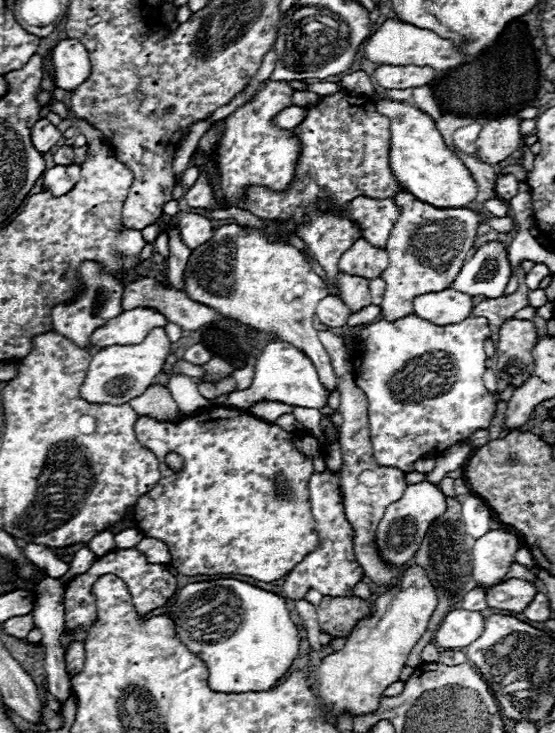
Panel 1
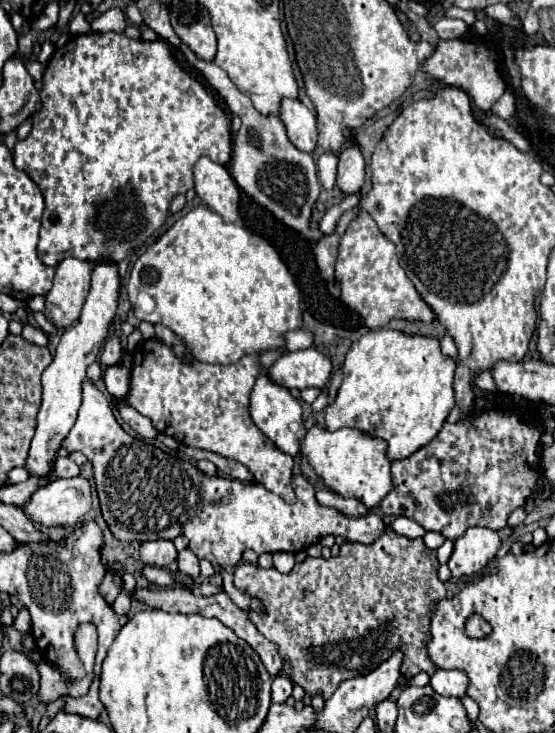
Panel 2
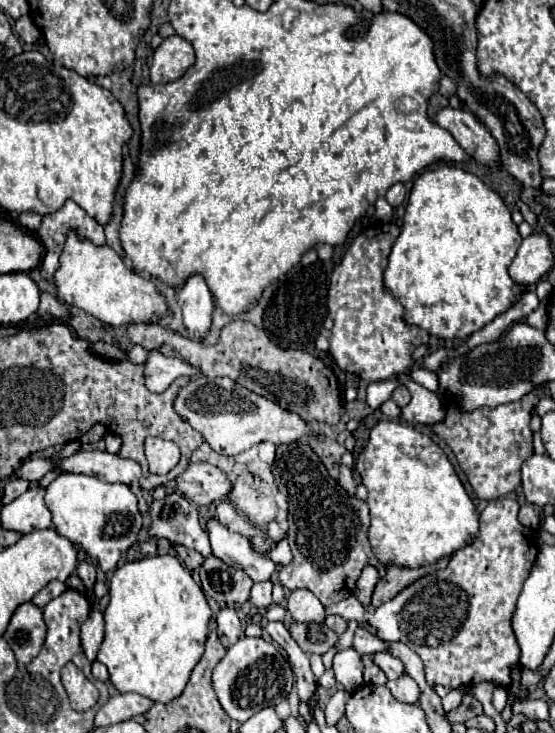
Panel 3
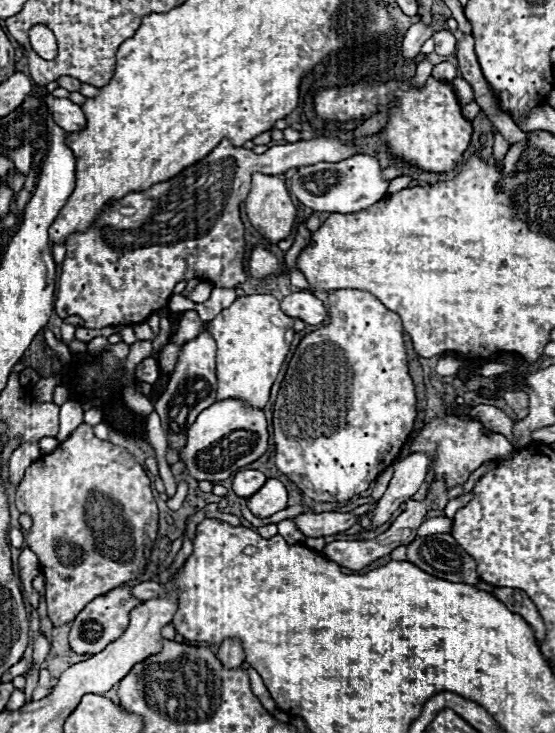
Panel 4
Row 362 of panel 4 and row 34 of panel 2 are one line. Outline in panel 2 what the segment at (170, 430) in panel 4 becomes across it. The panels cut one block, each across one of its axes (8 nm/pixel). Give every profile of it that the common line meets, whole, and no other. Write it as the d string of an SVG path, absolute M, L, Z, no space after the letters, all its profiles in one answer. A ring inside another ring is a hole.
M174 2L170 6L170 22L176 36L200 60L212 62L216 56L216 34L210 24L208 10L198 2Z

